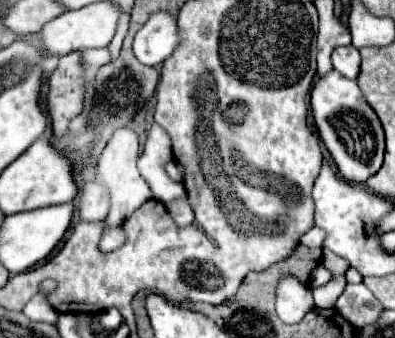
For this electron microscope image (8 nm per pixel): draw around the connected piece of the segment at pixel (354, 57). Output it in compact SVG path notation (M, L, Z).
M341 46L341 48L335 48L333 50L331 62L333 62L333 68L339 74L343 74L345 78L355 80L357 74L359 74L361 56L359 56L359 50L355 46Z

